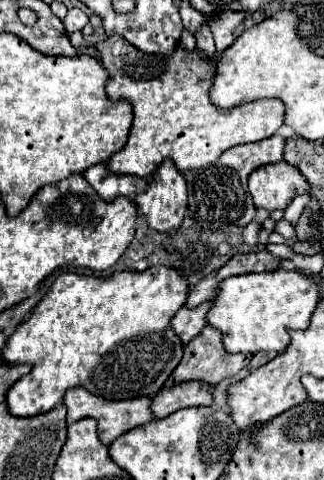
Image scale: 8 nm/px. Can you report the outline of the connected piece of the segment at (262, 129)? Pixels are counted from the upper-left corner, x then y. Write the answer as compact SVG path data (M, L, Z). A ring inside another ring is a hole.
M111 35L97 49L103 67L109 71L107 95L127 99L135 115L127 145L107 161L113 173L149 177L165 157L173 159L179 171L199 169L219 159L229 147L263 141L283 125L285 105L279 99L259 99L235 109L215 107L209 99L209 89L217 61L197 49L185 51L179 45L171 55L147 55L121 35Z

